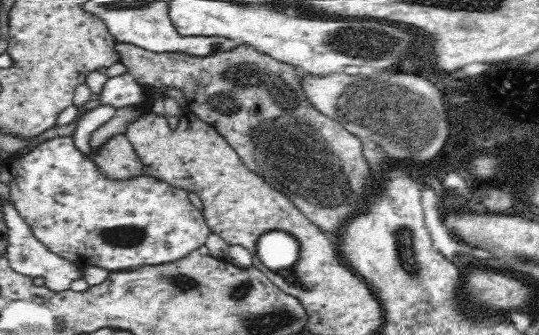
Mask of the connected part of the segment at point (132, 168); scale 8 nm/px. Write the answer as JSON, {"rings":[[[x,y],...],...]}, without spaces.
{"rings":[[[126,135],[112,137],[98,155],[92,155],[98,167],[110,179],[132,179],[134,175],[144,175],[140,159],[134,153],[134,147]]]}

